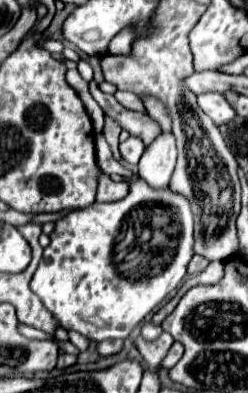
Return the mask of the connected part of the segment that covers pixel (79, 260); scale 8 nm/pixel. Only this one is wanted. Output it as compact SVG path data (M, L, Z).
M145 180L131 184L129 194L111 204L93 202L93 206L73 210L61 220L51 234L51 244L31 278L31 290L41 298L45 308L61 322L65 330L75 330L91 342L125 340L135 326L151 314L183 280L193 256L193 214L189 200L173 194L171 188L155 190Z

